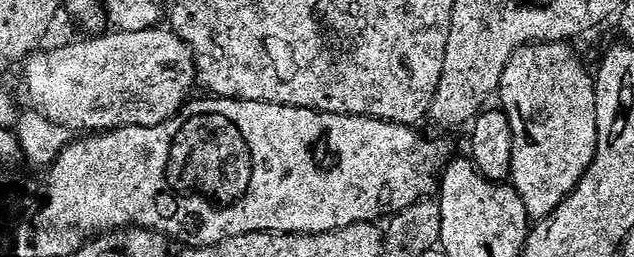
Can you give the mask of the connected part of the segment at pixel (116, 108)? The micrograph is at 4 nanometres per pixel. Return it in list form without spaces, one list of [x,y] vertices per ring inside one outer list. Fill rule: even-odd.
[[[155,26],[135,32],[106,30],[82,39],[86,40],[74,40],[71,44],[62,44],[47,52],[35,50],[21,65],[22,80],[30,91],[31,102],[34,103],[31,105],[57,123],[65,124],[67,129],[109,130],[129,124],[156,126],[178,111],[188,99],[186,91],[195,87],[192,50],[169,27]]]

